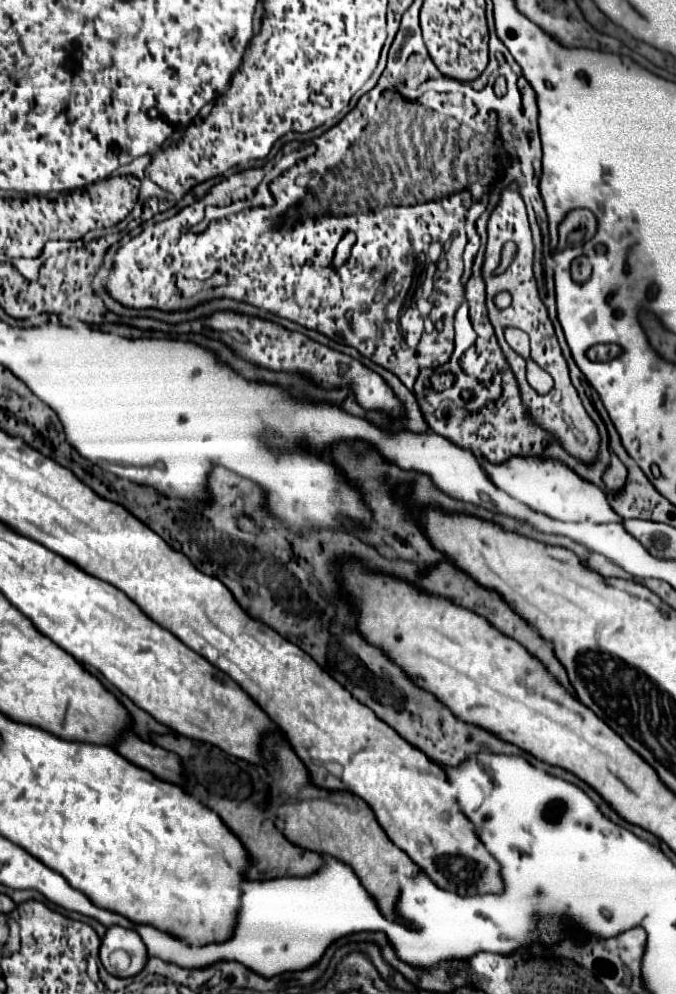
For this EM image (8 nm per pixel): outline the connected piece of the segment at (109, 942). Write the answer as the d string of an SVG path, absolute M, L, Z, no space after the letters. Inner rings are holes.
M117 925L109 927L103 941L101 941L101 963L115 977L133 977L133 975L137 975L147 963L147 951L145 951L145 945L141 943L141 937L133 931L127 931L127 929L117 927ZM117 949L127 951L129 957L131 957L131 965L129 965L127 971L117 971L109 963L109 955Z

